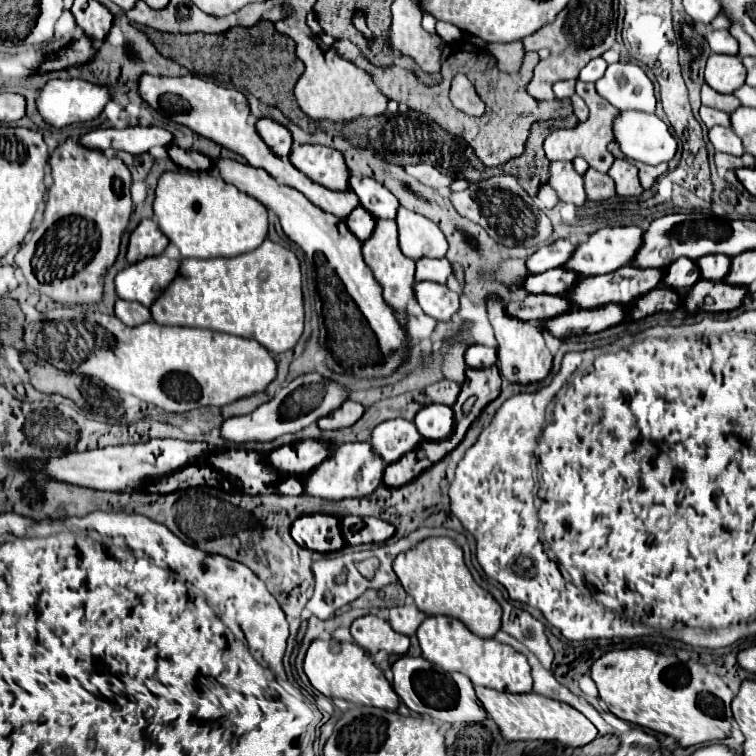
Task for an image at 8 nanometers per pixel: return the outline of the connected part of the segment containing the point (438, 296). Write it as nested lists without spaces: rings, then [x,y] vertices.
[[[416,283],[414,297],[422,311],[438,321],[450,321],[458,311],[458,293],[440,283]]]

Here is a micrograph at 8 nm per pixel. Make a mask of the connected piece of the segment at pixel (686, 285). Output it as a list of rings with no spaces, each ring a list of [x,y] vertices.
[[[678,259],[664,271],[664,285],[676,291],[690,289],[700,279],[700,271],[694,261]]]

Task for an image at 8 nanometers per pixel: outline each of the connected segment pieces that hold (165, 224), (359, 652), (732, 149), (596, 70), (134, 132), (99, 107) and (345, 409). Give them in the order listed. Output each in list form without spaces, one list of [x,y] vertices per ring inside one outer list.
[[[178,169],[162,173],[156,187],[156,199],[154,199],[154,221],[158,223],[160,231],[174,243],[182,257],[196,257],[196,259],[208,259],[208,257],[236,257],[240,253],[254,251],[268,235],[268,213],[266,207],[252,199],[250,195],[244,195],[240,189],[232,187],[230,183],[224,183],[217,172],[188,171]]]
[[[334,639],[312,641],[304,659],[304,671],[312,687],[326,697],[340,697],[356,705],[370,705],[378,709],[398,709],[400,699],[394,693],[390,681],[384,679],[384,673],[374,665],[372,657],[362,647],[356,647],[356,643],[338,643]]]
[[[730,127],[708,129],[708,139],[714,145],[714,149],[720,153],[730,153],[730,155],[742,155],[744,153],[740,139],[734,135],[734,131]]]
[[[596,57],[596,59],[592,59],[582,71],[580,71],[580,81],[598,81],[602,75],[604,75],[604,71],[606,71],[606,67],[608,67],[608,63],[602,59],[602,57]]]
[[[128,127],[128,129],[96,129],[86,133],[80,143],[90,149],[122,149],[132,155],[148,153],[152,147],[170,147],[174,135],[162,127]]]
[[[52,79],[42,87],[36,103],[38,103],[40,115],[48,125],[66,127],[72,123],[96,119],[104,111],[108,101],[112,101],[112,91],[108,85],[98,85],[84,79]]]
[[[344,401],[336,411],[318,421],[320,429],[344,429],[354,425],[364,415],[364,407],[354,401]]]

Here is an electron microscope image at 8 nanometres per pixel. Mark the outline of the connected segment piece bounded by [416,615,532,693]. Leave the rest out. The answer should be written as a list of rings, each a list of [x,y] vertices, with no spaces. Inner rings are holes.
[[[426,617],[418,627],[418,641],[422,647],[422,657],[436,663],[442,671],[464,673],[474,685],[484,685],[496,691],[508,693],[528,693],[532,691],[530,665],[522,653],[504,645],[496,639],[476,637],[462,621],[454,617]]]

